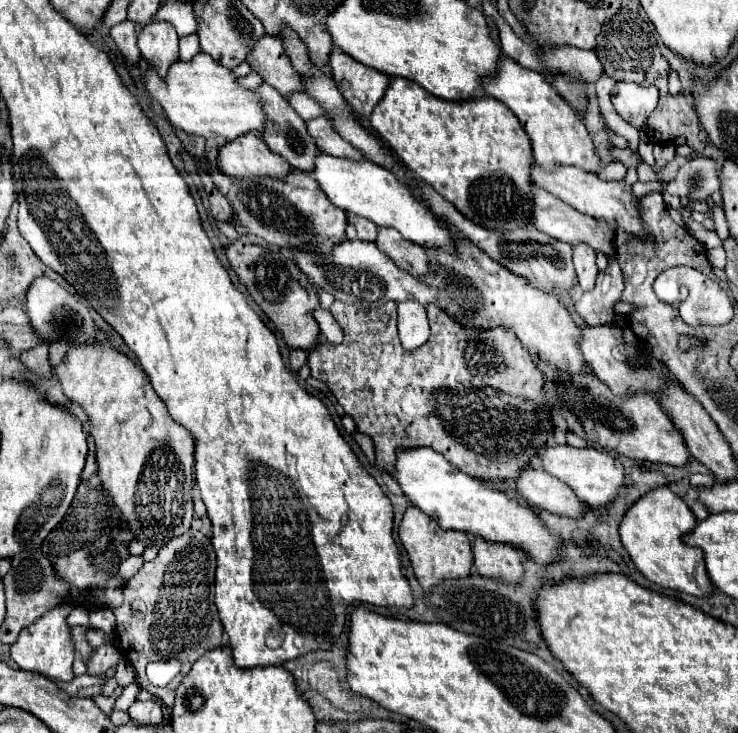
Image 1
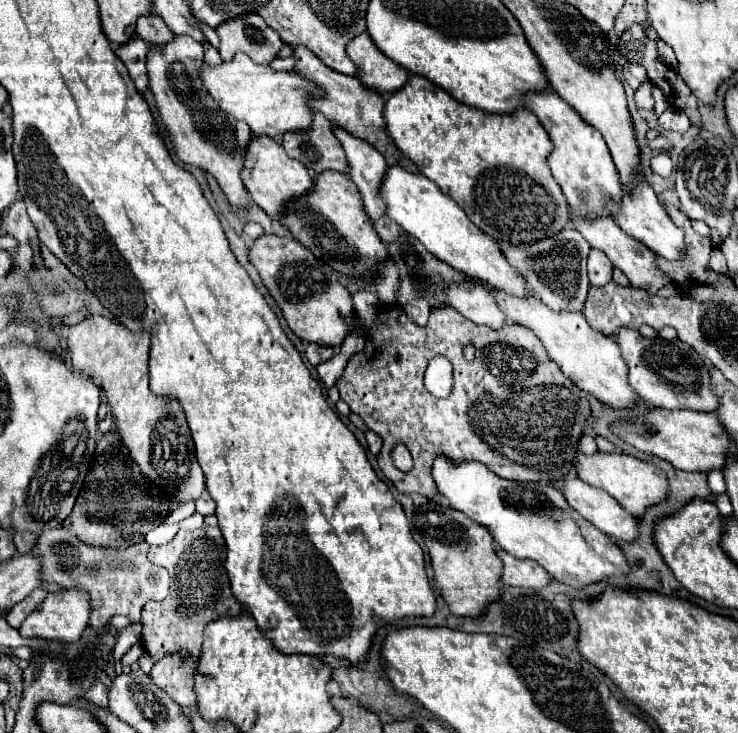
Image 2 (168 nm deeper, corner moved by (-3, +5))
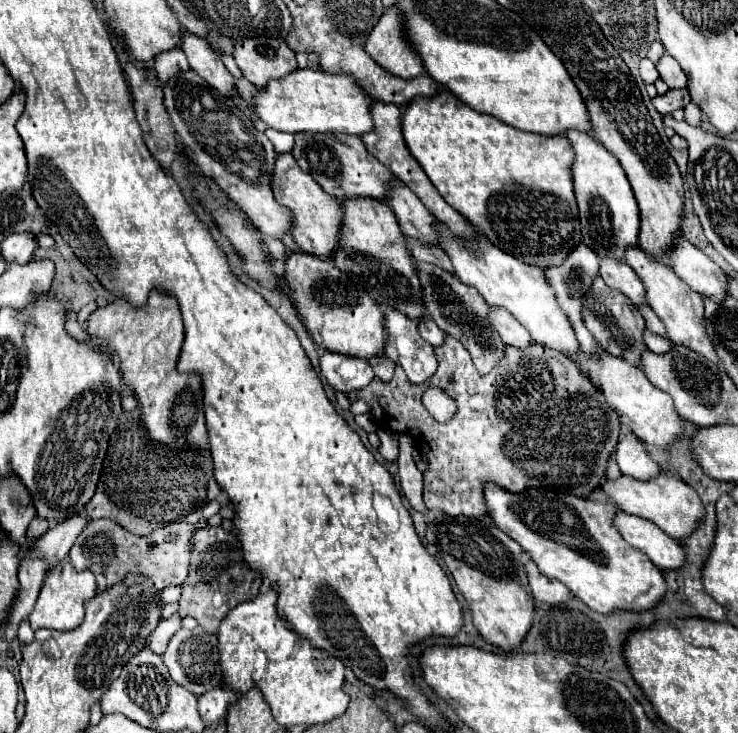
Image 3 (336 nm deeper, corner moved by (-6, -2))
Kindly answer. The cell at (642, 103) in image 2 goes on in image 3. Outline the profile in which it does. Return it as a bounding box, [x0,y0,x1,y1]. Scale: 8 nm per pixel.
[652,88,690,116]

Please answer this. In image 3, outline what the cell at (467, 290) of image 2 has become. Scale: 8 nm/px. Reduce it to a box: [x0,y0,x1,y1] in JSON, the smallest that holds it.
[488,308,534,348]

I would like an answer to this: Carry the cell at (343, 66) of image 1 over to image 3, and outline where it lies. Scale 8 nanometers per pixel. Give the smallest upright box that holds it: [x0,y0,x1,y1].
[366,8,424,78]

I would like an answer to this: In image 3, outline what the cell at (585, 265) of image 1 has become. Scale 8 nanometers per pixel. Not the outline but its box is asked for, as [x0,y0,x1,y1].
[600,258,646,306]

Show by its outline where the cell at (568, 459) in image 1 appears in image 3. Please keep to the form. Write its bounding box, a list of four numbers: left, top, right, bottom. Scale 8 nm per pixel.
[600,472,704,540]

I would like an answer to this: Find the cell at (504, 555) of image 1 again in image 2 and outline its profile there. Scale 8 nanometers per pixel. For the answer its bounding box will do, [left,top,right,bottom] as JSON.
[497,549,551,589]

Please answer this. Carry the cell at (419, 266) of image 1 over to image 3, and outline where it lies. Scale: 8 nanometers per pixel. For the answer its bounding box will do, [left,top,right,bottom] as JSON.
[416,262,504,374]

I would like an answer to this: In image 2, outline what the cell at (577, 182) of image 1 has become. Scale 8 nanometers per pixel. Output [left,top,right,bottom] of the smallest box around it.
[607,181,685,261]

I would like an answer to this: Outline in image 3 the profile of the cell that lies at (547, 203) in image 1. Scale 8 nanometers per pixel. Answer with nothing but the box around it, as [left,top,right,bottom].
[624,246,718,362]

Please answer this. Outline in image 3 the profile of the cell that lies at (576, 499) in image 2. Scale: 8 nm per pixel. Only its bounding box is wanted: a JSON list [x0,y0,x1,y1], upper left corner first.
[614,510,684,568]

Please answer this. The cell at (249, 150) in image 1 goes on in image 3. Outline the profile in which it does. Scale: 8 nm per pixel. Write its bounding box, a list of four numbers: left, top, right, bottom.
[272,154,342,256]

